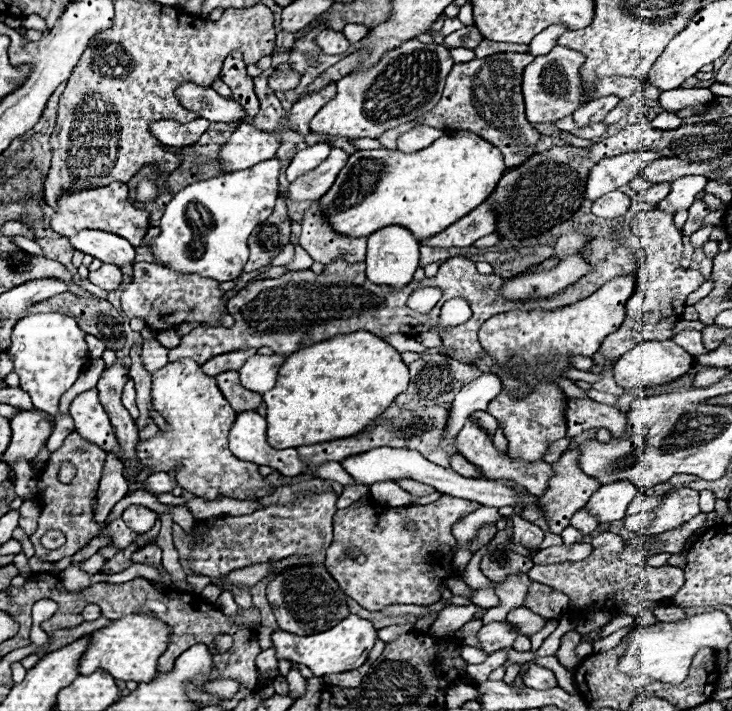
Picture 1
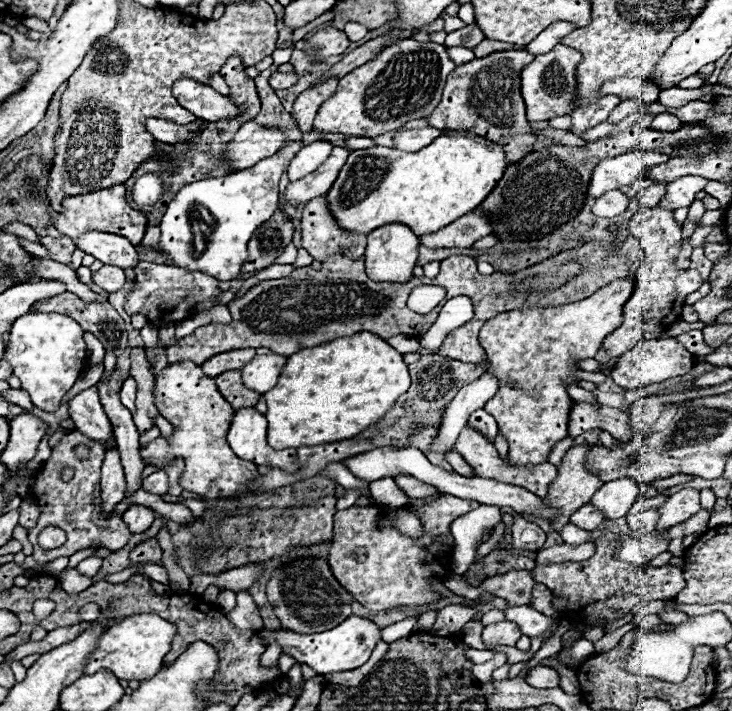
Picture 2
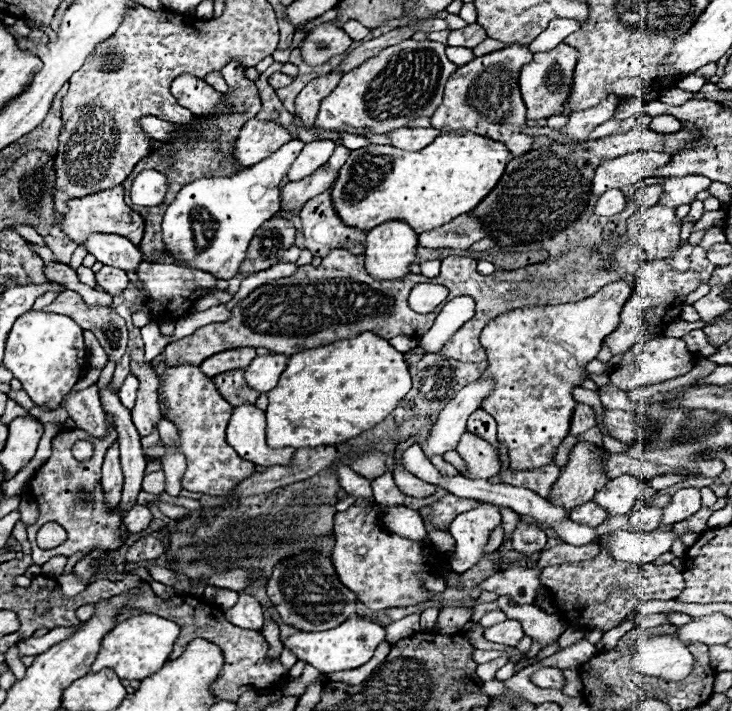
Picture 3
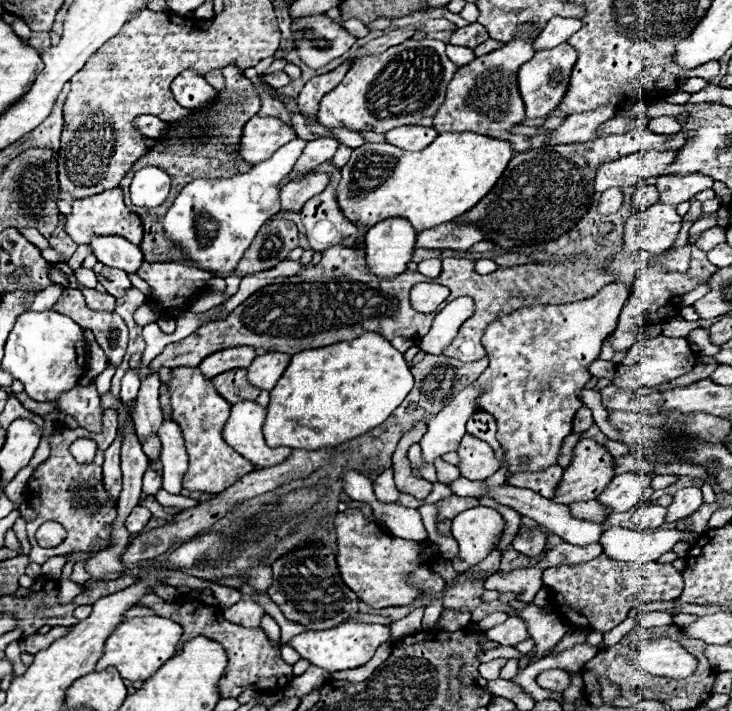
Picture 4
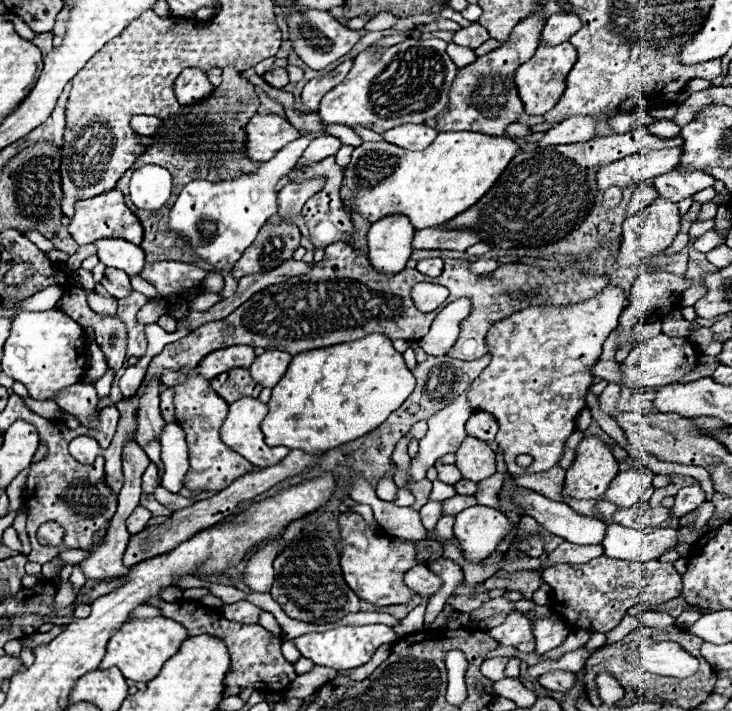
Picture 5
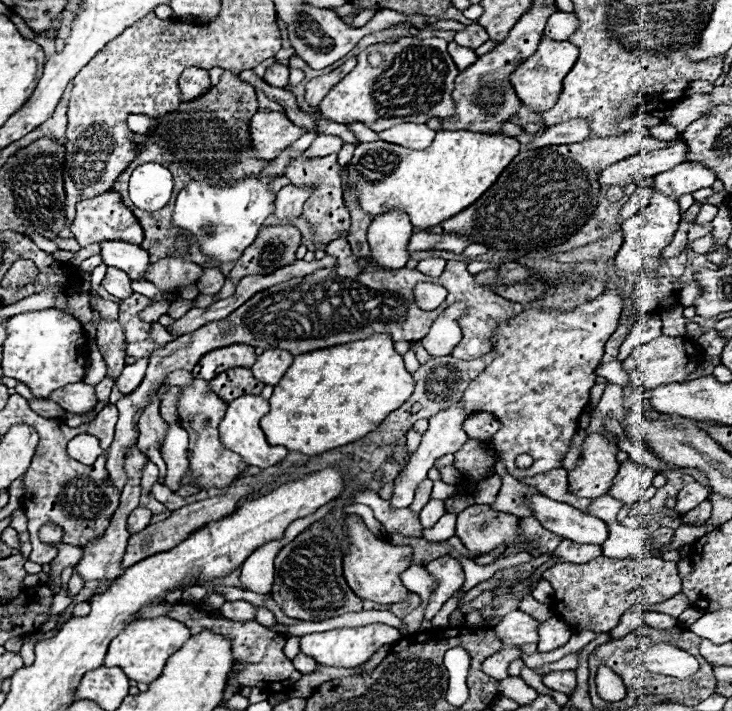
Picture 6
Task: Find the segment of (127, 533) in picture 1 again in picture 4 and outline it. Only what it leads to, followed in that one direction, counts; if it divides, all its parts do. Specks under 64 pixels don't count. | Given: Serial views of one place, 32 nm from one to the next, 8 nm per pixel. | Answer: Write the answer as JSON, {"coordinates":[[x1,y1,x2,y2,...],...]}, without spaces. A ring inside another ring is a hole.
{"coordinates":[[104,410,104,430,102,434,92,434,84,428,76,428,76,430,56,430,54,436,50,436,50,458,46,462,42,462,38,468,34,468,30,480,28,480,28,490,26,490,26,500,34,506,34,510,38,512,36,520,28,522,28,538,32,544,32,552,30,552,30,560,36,564,44,564,48,558,52,556,64,556,64,554,72,554,72,552,94,552,100,550,108,544,112,544,112,524,116,520,116,506,110,502,108,492,102,486,102,462,104,462,104,450,112,444,112,440,116,438,116,412,114,410],[78,438,90,438,98,444,98,452,96,452,96,462,90,464,78,464,74,460,74,456,70,454,70,444],[44,522,60,522,68,536,66,540,56,546,56,548,40,548,36,544,36,530,44,524]]}

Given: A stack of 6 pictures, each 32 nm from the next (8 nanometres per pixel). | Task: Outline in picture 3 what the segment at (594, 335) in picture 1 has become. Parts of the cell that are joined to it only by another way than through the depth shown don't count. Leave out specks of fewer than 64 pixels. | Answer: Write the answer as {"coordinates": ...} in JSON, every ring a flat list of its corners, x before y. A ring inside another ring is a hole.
{"coordinates":[[618,280,600,288,590,298,560,306,518,308,502,314,500,318,490,320,484,326,480,334,480,344,484,346,486,354,490,352,490,362,482,378,492,378,496,382,496,388,482,402,482,410,492,414,498,422,498,438,508,446,510,468,538,468,552,462,556,444,560,444,568,436,570,416,578,404,570,392,574,386,580,386,586,380,584,364,596,358,604,338,618,328,622,306,630,294,632,286,624,280]]}

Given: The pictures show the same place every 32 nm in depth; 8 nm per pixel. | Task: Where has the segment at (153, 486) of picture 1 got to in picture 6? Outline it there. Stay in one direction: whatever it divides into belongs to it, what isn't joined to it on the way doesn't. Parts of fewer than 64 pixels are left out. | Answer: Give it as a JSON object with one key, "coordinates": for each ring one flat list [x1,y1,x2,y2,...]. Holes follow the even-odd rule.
{"coordinates":[[148,462,142,470,142,488,146,488,150,492,152,484,156,484,156,482,158,482,158,468,156,468,156,464]]}

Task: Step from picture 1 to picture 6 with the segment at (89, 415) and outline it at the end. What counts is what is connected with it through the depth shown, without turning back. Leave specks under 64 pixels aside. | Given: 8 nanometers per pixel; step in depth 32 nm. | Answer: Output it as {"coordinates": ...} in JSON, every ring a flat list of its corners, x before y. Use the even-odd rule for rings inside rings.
{"coordinates":[[76,382,76,384,68,384,66,388,58,388,52,392,50,400,54,400,56,404,60,404,66,412,72,414,88,414,94,410,94,406,98,404,96,392,92,386,84,384,84,382]]}

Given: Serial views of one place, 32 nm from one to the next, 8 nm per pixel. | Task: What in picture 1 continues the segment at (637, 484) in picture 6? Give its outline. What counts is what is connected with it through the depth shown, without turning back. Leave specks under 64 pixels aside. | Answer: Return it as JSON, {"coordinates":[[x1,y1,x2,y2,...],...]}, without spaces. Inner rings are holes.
{"coordinates":[[626,480,612,482,606,486,600,486,600,490,592,494,592,500,588,500,584,508,592,516,596,516,600,524,614,522,624,518,624,512,636,494,638,490,632,486,632,482,626,482]]}

